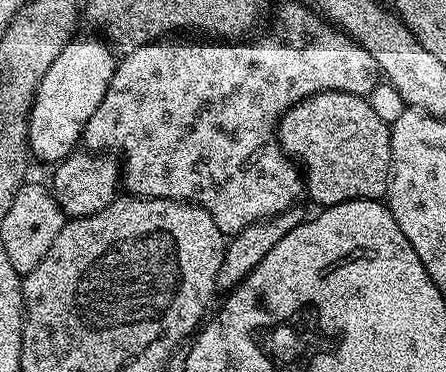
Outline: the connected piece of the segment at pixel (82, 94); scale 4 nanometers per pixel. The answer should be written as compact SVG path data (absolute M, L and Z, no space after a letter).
M76 36L61 48L61 56L49 64L49 72L45 72L37 88L31 114L27 118L27 145L34 157L36 154L43 162L58 164L73 153L80 145L89 116L93 116L101 100L105 100L116 65L112 47L99 36Z

